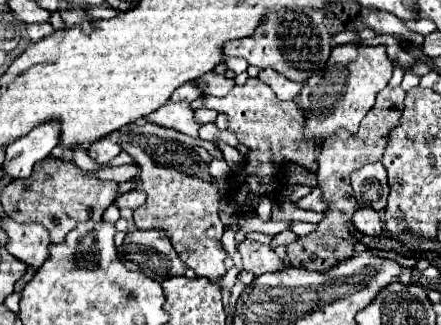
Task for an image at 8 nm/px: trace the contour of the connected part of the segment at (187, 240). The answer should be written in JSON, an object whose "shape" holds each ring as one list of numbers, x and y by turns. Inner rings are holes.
{"shape":[[122,141,120,143,122,151,126,151,134,163,138,167,142,167,142,189,146,191,146,203,142,207,138,207,134,211,134,223,138,229,164,229,170,239,172,245,176,249,176,253,180,255,180,259,196,271,198,277,206,277,208,281,216,283,220,277,226,275,226,251,222,251,220,239,224,233,224,223,218,217,218,203,220,203,220,189,214,181,202,181,198,177,180,173,182,177,178,177,180,185,172,185,172,169,170,175,164,175,166,167,156,165,138,145],[168,177,168,179,166,179]]}

